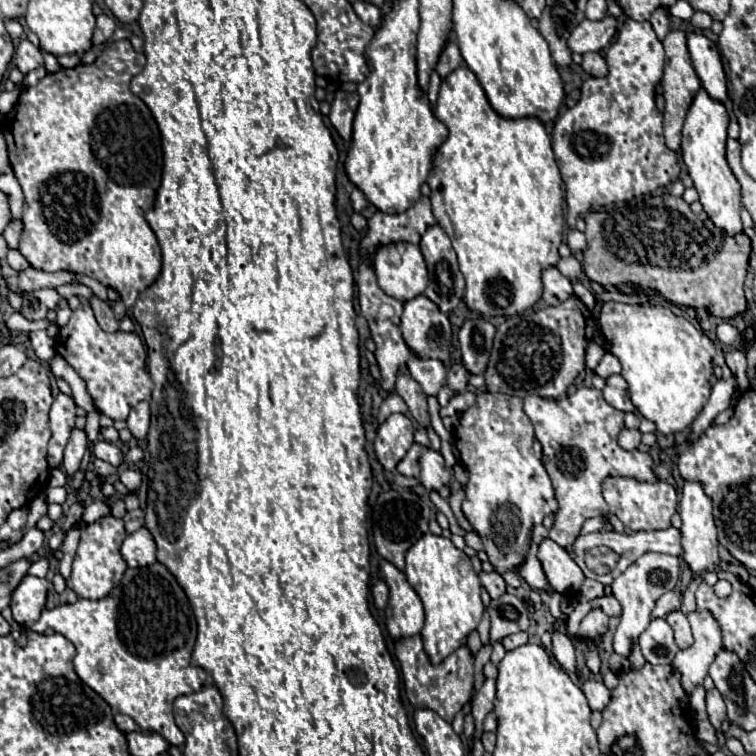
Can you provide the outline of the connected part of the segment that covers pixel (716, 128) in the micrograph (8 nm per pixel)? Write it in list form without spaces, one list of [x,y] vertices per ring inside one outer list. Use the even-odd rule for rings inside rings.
[[[699,89],[697,97],[693,99],[689,113],[685,117],[683,125],[683,139],[681,139],[681,155],[687,165],[689,177],[695,183],[695,189],[699,193],[699,201],[703,205],[703,211],[709,215],[709,219],[723,229],[727,235],[743,233],[741,225],[741,195],[739,195],[739,183],[729,169],[729,163],[725,159],[725,141],[727,141],[727,125],[729,117],[723,107],[723,103],[711,99],[705,89]]]

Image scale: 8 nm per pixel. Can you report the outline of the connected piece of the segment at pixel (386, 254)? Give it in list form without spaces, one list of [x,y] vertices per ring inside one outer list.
[[[393,243],[377,249],[375,273],[379,287],[397,301],[405,303],[425,293],[429,283],[427,267],[417,245]]]

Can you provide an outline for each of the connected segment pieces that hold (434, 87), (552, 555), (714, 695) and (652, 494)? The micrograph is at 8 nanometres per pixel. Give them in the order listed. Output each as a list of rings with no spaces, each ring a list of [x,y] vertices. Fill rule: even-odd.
[[[434,70],[431,73],[429,87],[427,90],[428,99],[432,107],[434,107],[437,102],[440,84],[441,84],[441,78],[439,77],[438,73]]]
[[[543,539],[537,549],[537,559],[543,565],[543,573],[549,585],[557,593],[573,593],[585,581],[583,571],[571,559],[571,555],[551,539]]]
[[[717,689],[707,693],[707,713],[709,713],[709,721],[715,729],[721,729],[721,723],[727,719],[727,711],[725,711],[725,703],[719,695]]]
[[[609,477],[603,483],[603,497],[613,515],[617,515],[625,527],[633,531],[657,531],[671,527],[671,515],[677,509],[677,493],[675,489],[665,483],[637,483],[629,477]]]

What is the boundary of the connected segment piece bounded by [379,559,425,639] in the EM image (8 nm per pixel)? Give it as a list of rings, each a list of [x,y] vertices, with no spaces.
[[[381,559],[379,569],[389,587],[389,605],[393,613],[387,621],[387,631],[393,639],[417,635],[425,623],[425,611],[419,595],[409,585],[405,573],[399,571],[393,563]]]

